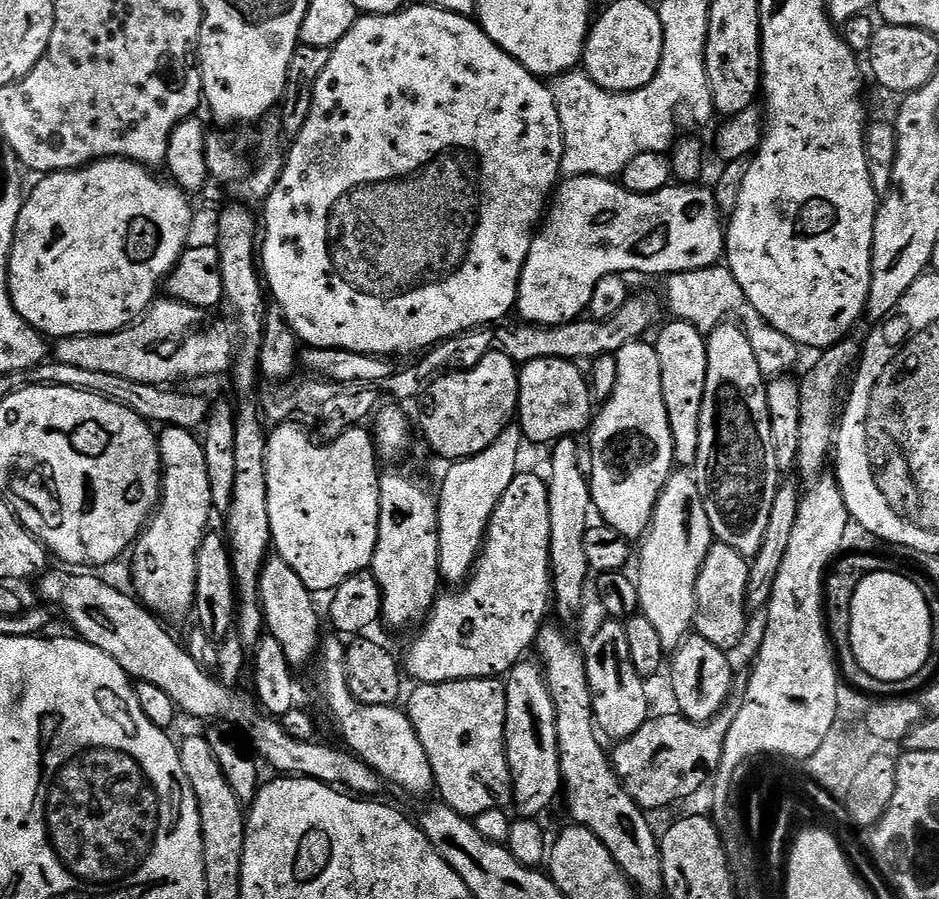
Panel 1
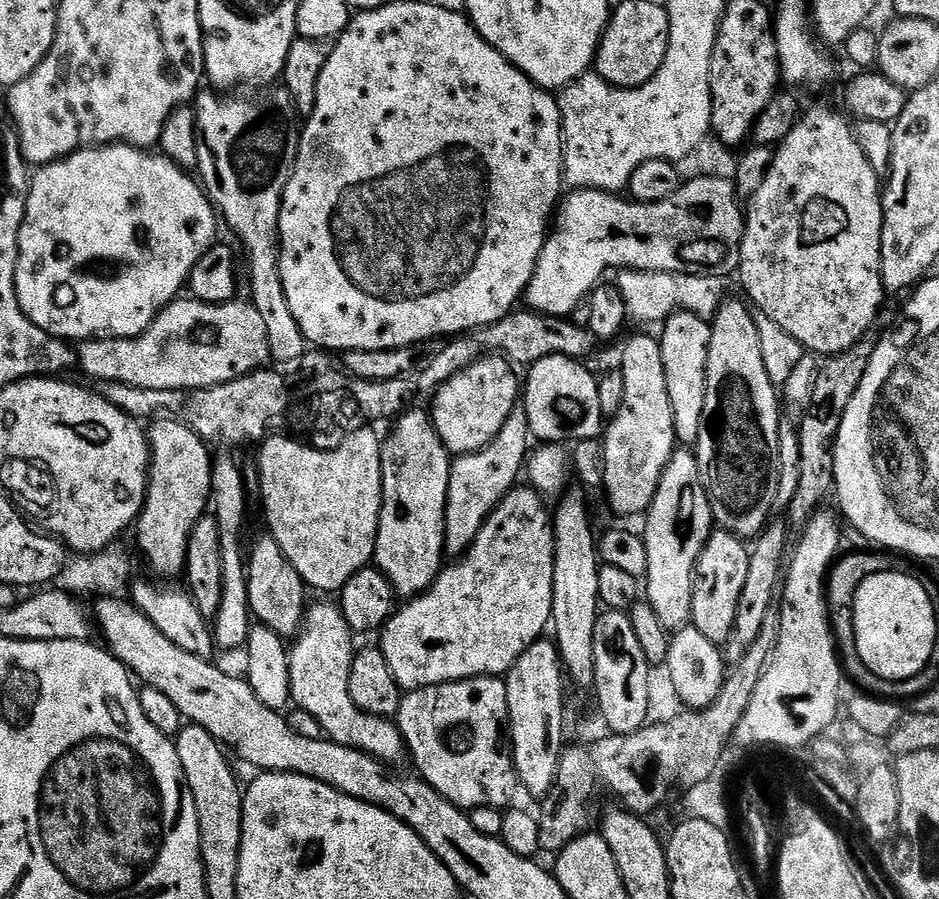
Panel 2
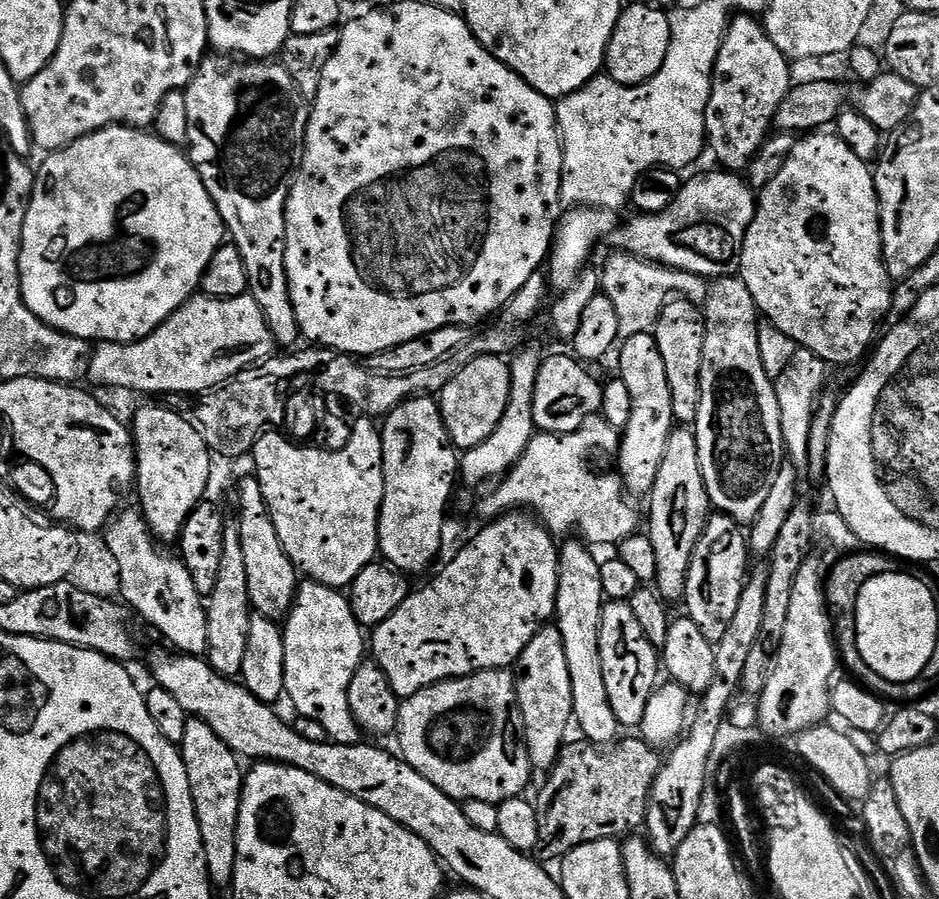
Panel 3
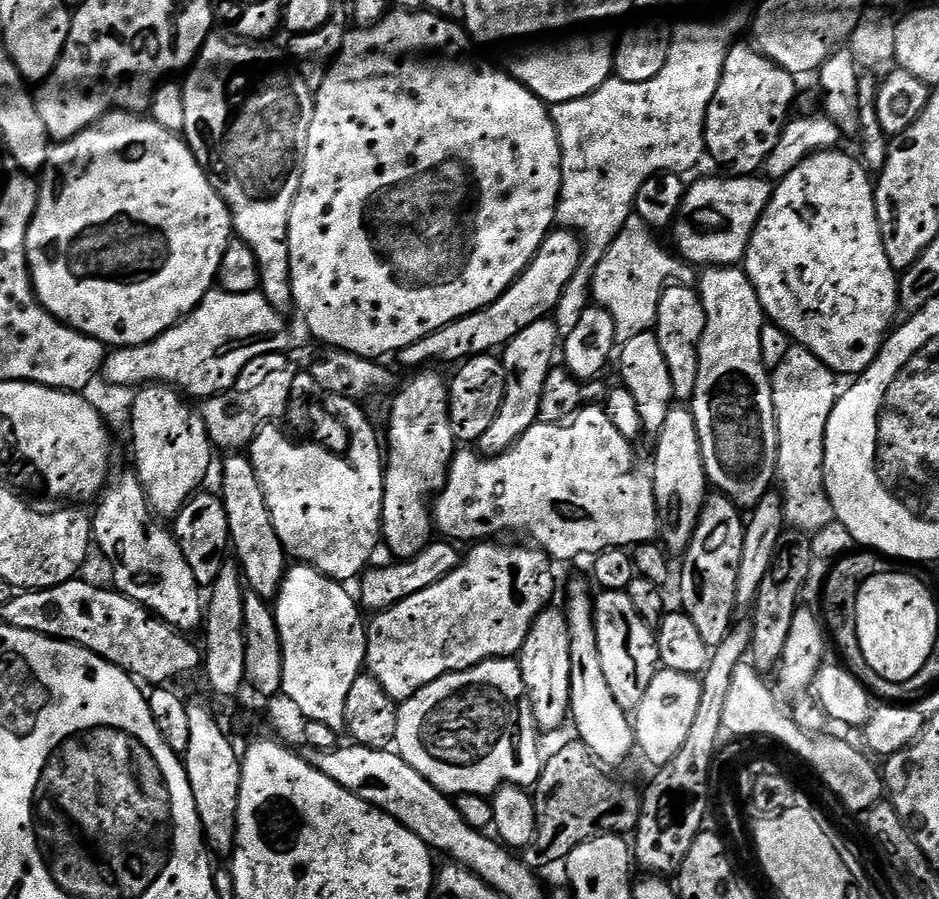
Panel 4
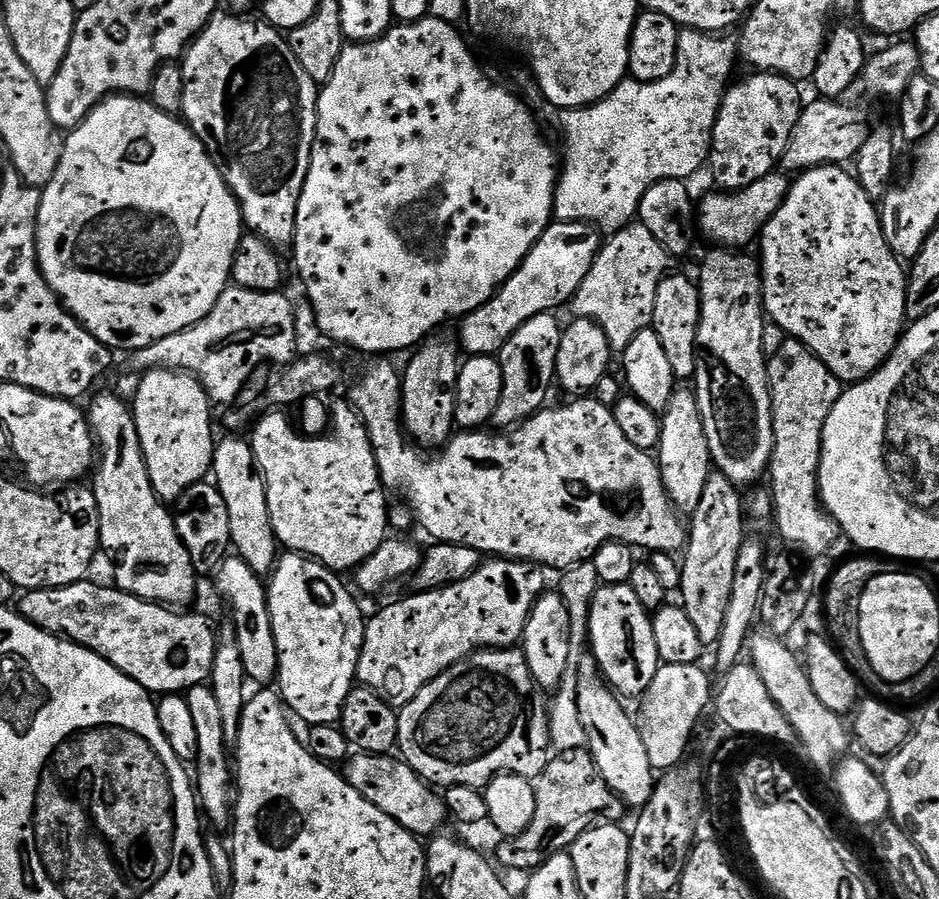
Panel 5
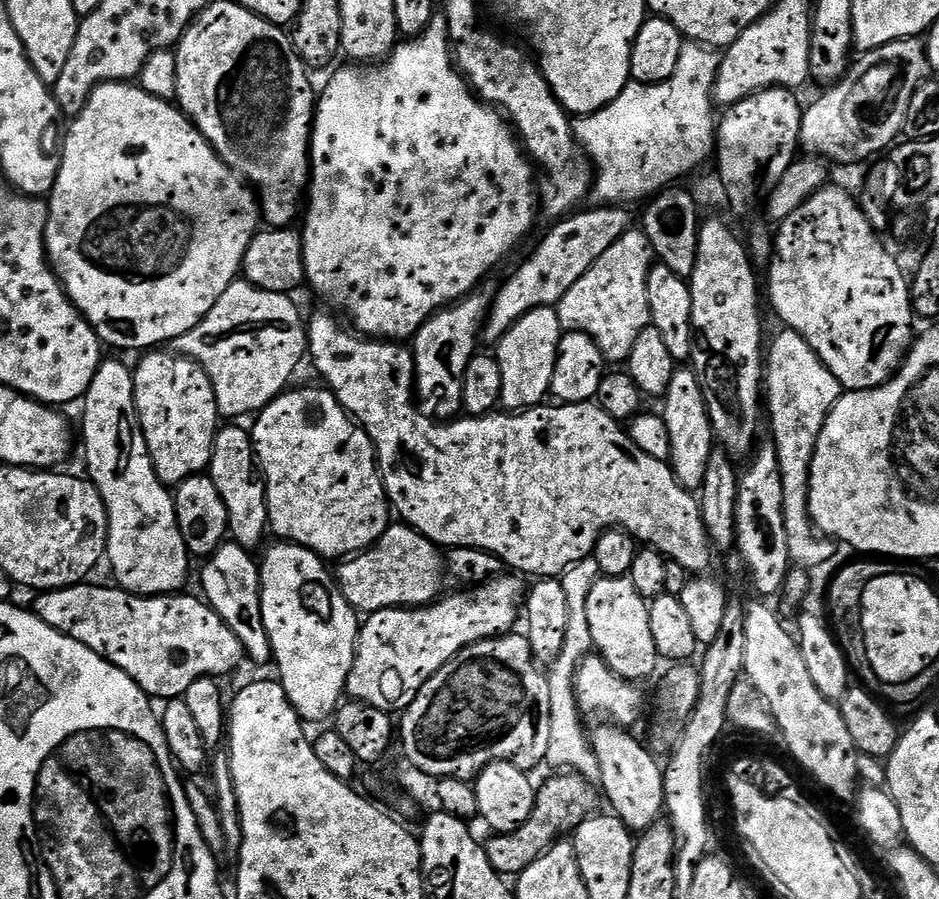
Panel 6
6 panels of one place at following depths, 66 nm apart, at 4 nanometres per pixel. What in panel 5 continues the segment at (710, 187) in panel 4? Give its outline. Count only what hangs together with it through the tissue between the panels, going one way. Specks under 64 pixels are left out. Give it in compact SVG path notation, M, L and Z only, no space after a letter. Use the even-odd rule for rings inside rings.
M777 170L771 172L766 178L754 182L750 186L740 189L738 192L729 192L727 190L712 190L712 193L698 204L698 216L700 212L700 232L711 243L716 246L723 246L729 250L743 249L743 244L748 244L757 239L758 233L763 229L764 224L782 206L790 187L790 180L783 171Z

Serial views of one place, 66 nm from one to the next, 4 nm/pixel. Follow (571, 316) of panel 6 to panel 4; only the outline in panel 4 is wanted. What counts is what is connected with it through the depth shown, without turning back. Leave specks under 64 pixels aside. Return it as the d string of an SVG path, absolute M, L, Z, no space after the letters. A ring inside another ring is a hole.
M630 218L624 223L624 231L616 235L616 241L605 252L602 262L594 265L593 272L596 273L592 276L592 296L596 300L593 301L605 308L610 318L614 318L614 330L620 342L647 332L655 325L660 295L673 278L675 283L689 286L695 285L698 280L695 267L689 266L671 251L664 252L663 246L650 233L649 226L641 219Z

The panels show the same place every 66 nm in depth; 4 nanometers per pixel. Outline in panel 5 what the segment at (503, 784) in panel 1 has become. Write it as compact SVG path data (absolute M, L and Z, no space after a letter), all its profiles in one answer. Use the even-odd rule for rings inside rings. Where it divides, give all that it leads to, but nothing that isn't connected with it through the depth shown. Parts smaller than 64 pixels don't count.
M519 647L510 648L489 648L472 653L465 660L459 660L452 668L447 668L438 678L434 678L405 708L399 709L398 715L398 752L404 763L408 764L420 776L420 779L429 785L437 786L441 784L441 789L447 790L454 786L470 786L481 790L488 787L489 782L495 776L501 776L504 772L509 772L515 776L521 776L527 780L541 776L544 767L548 765L550 759L550 741L548 739L548 709L546 707L545 693L536 684L531 676L530 668L527 666L526 658Z

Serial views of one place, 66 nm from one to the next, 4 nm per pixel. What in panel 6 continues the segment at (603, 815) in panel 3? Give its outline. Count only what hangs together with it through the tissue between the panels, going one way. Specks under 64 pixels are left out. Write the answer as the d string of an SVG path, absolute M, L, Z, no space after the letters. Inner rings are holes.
M552 774L556 776L552 776L549 778L548 781L545 782L543 785L542 783L536 789L536 801L534 802L534 810L530 814L530 818L526 818L526 822L522 827L517 830L516 832L505 832L503 834L492 834L489 835L489 840L486 840L486 851L488 853L488 857L490 858L490 866L494 866L494 870L500 873L501 876L505 878L516 878L519 877L521 872L526 870L526 866L530 866L534 862L538 862L538 858L543 856L544 853L549 852L552 849L553 844L557 843L561 838L567 837L564 836L567 834L575 833L576 827L583 822L583 820L588 820L591 816L597 815L598 809L596 808L599 804L602 804L602 796L601 793L598 791L597 785L591 784L589 780L585 780L583 776L579 774Z

